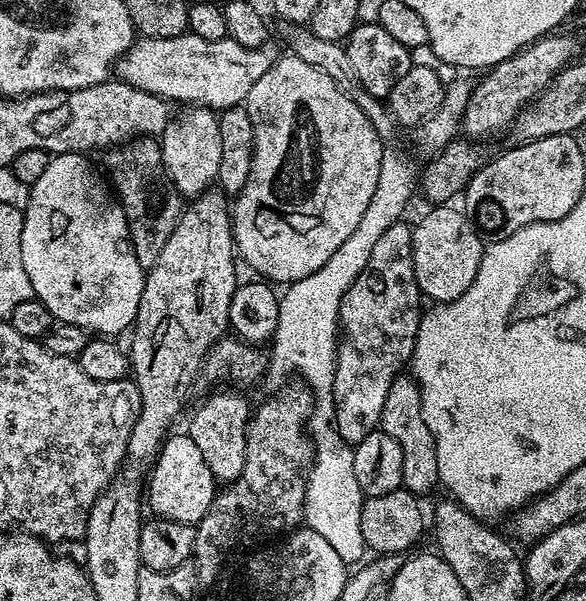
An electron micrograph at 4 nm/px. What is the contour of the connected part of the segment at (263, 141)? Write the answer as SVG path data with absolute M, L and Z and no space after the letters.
M293 56L279 57L274 66L268 68L268 72L256 81L252 90L248 92L244 105L250 114L252 128L254 129L254 155L252 156L252 172L248 172L248 184L236 195L232 202L232 225L234 227L234 245L237 253L255 270L255 275L269 280L271 283L289 284L296 280L304 280L304 276L312 276L316 268L324 268L328 264L328 256L356 232L356 224L364 216L368 204L372 200L372 192L376 192L376 180L380 180L380 164L384 157L384 143L368 120L364 112L360 110L338 83L332 80L332 76L324 76L320 68L312 68L312 64L304 64L304 60Z

